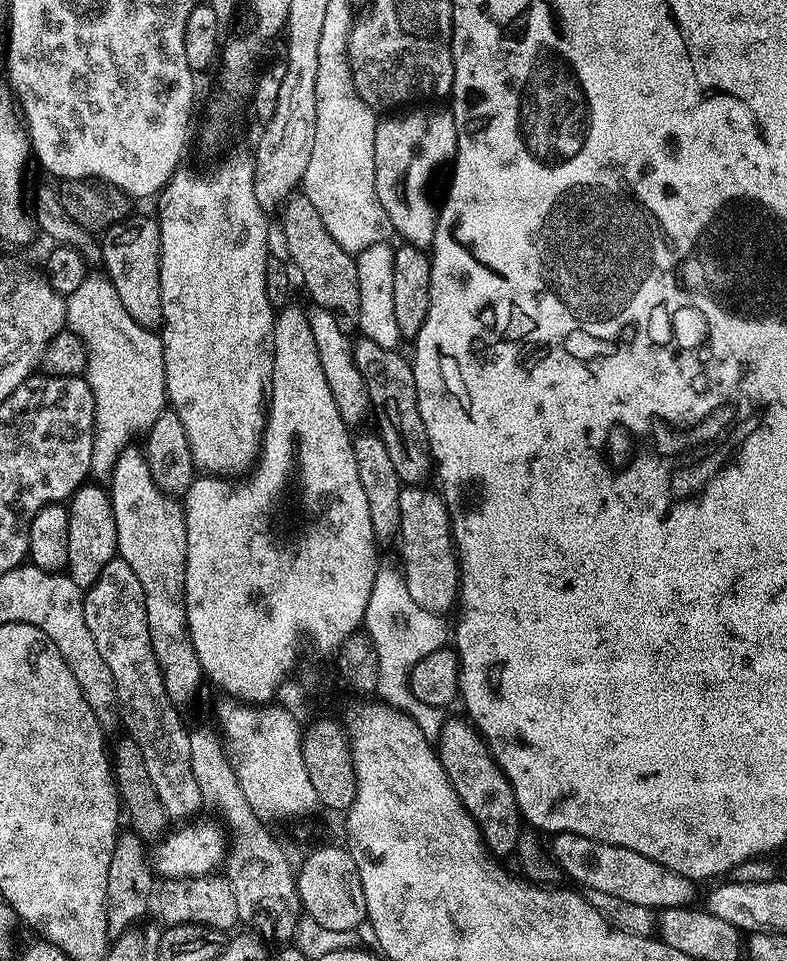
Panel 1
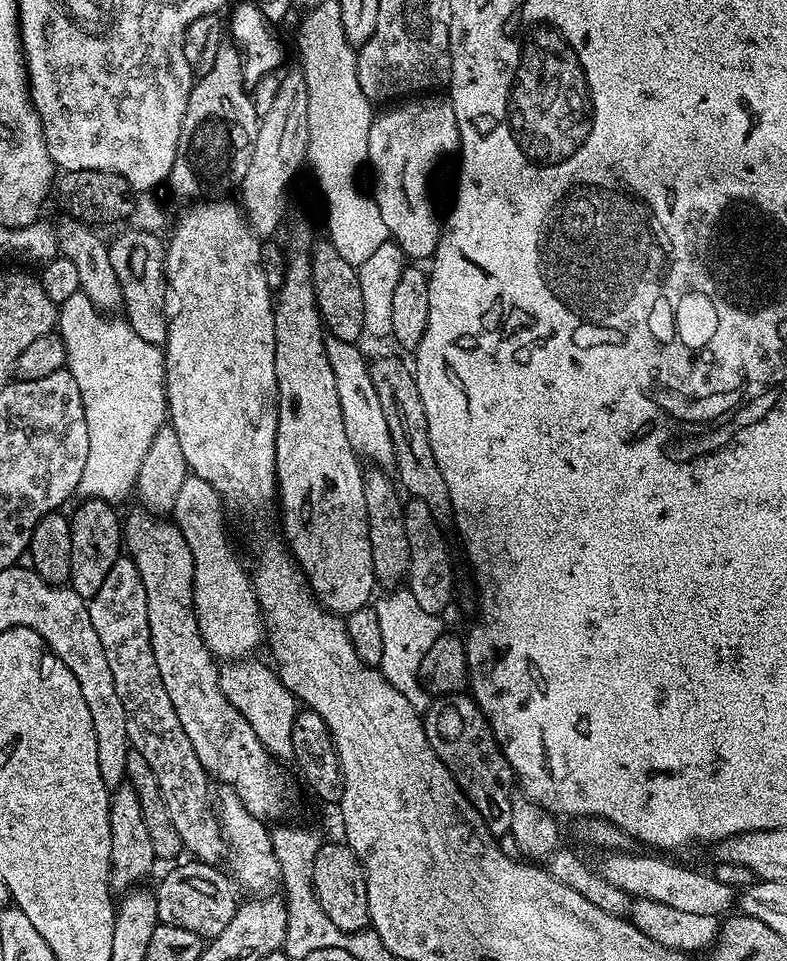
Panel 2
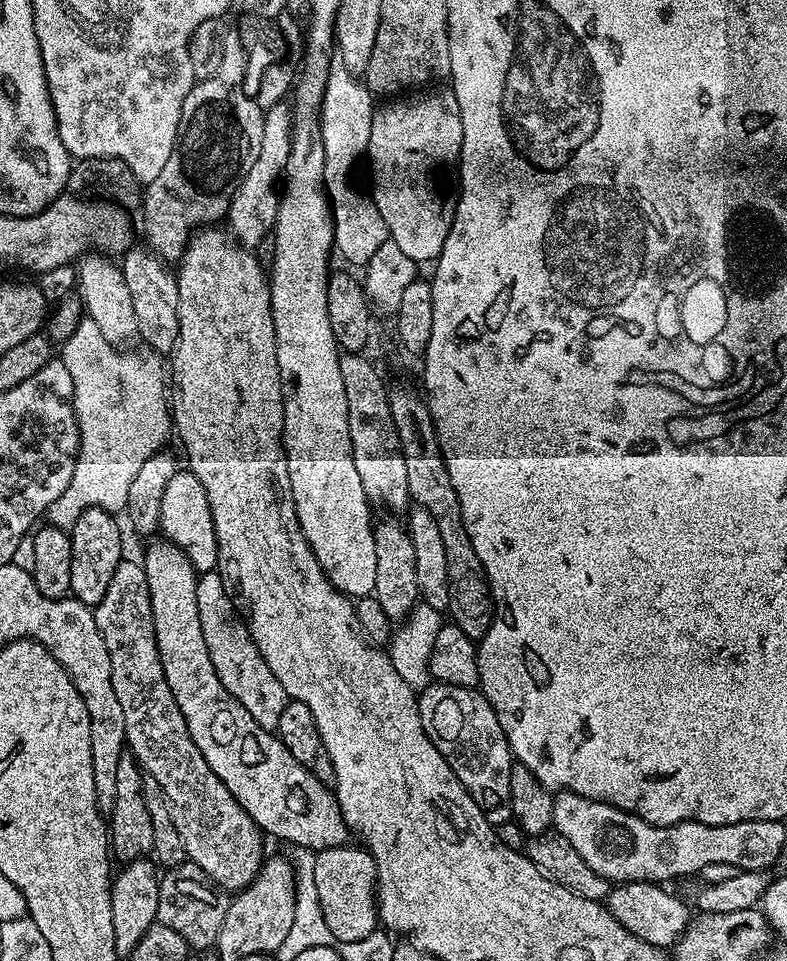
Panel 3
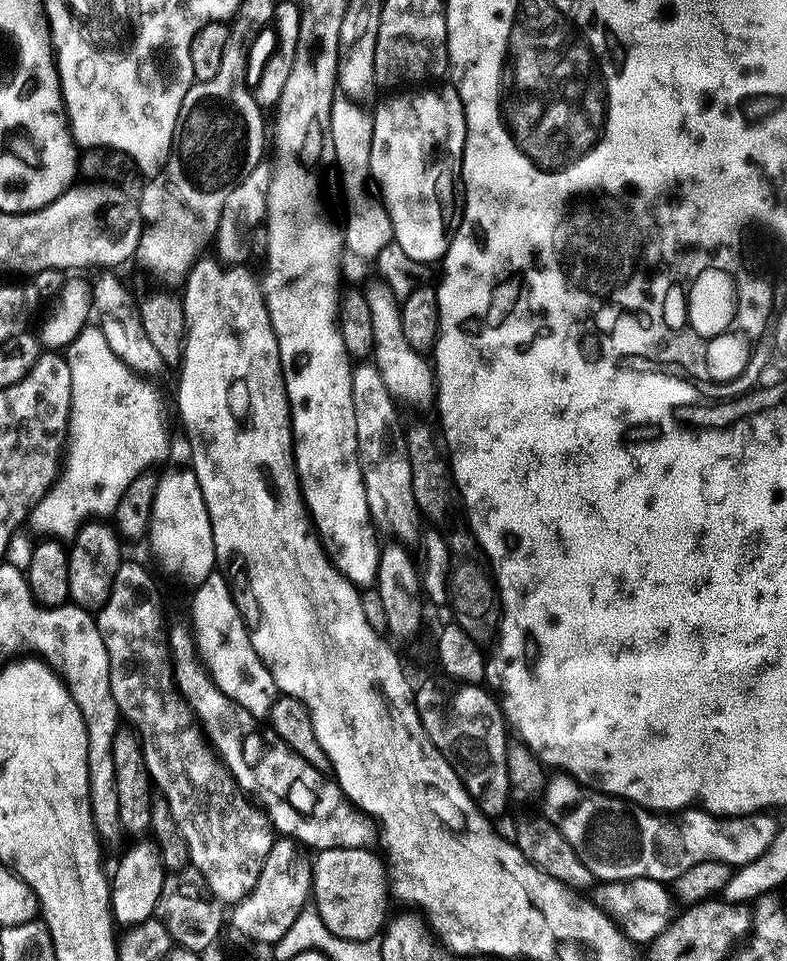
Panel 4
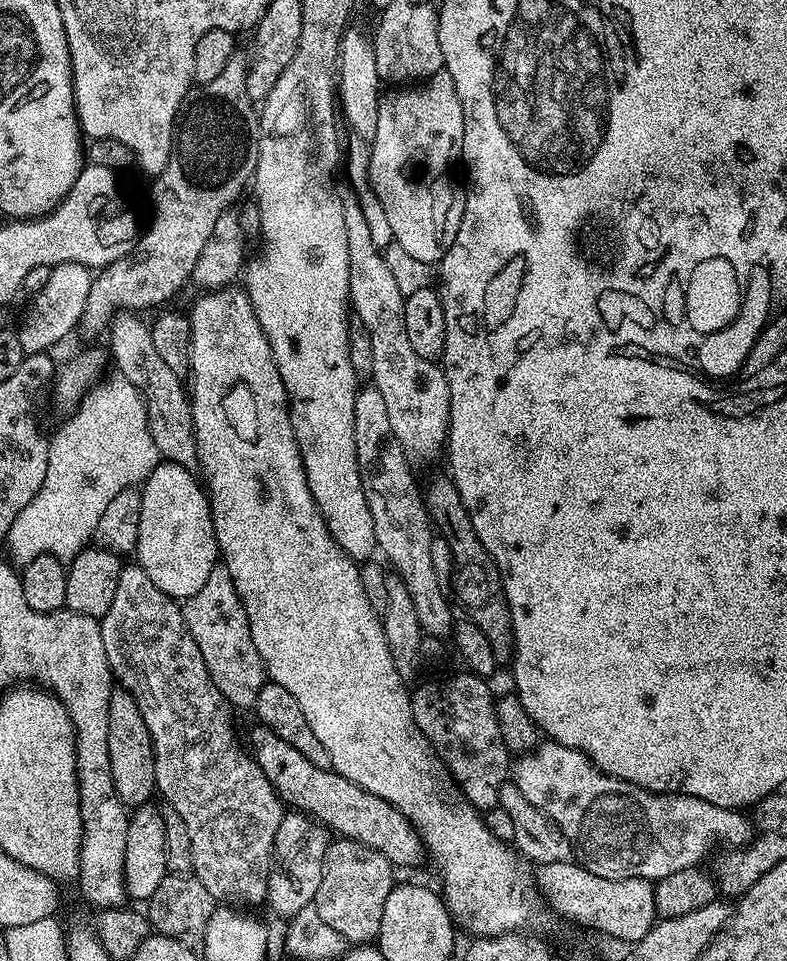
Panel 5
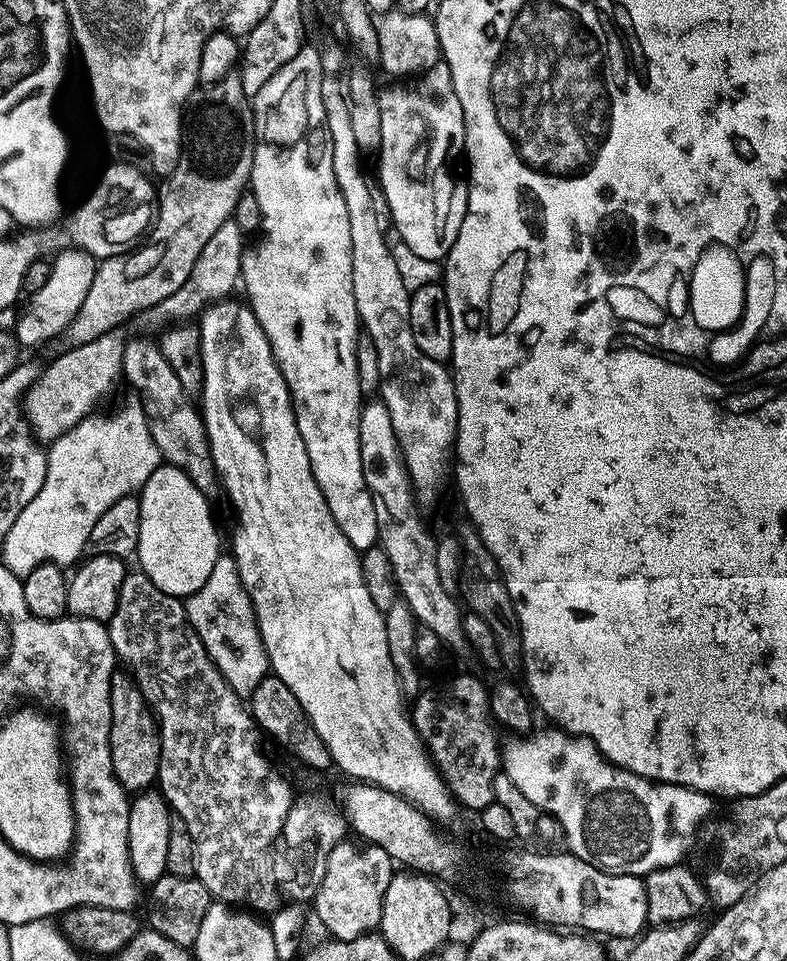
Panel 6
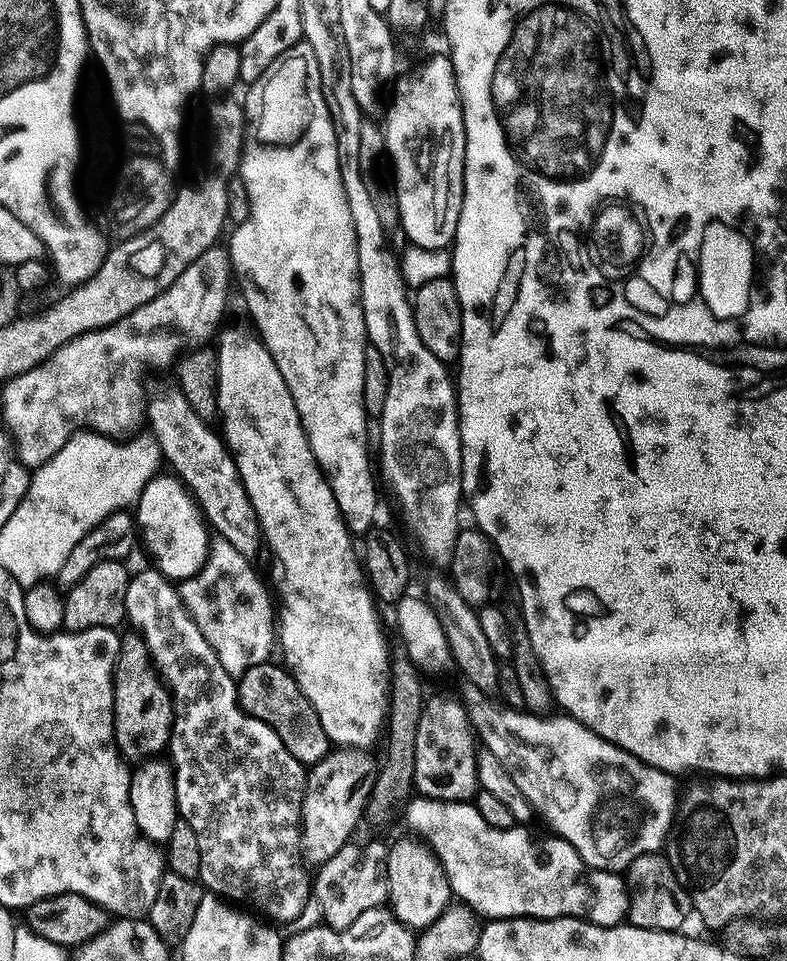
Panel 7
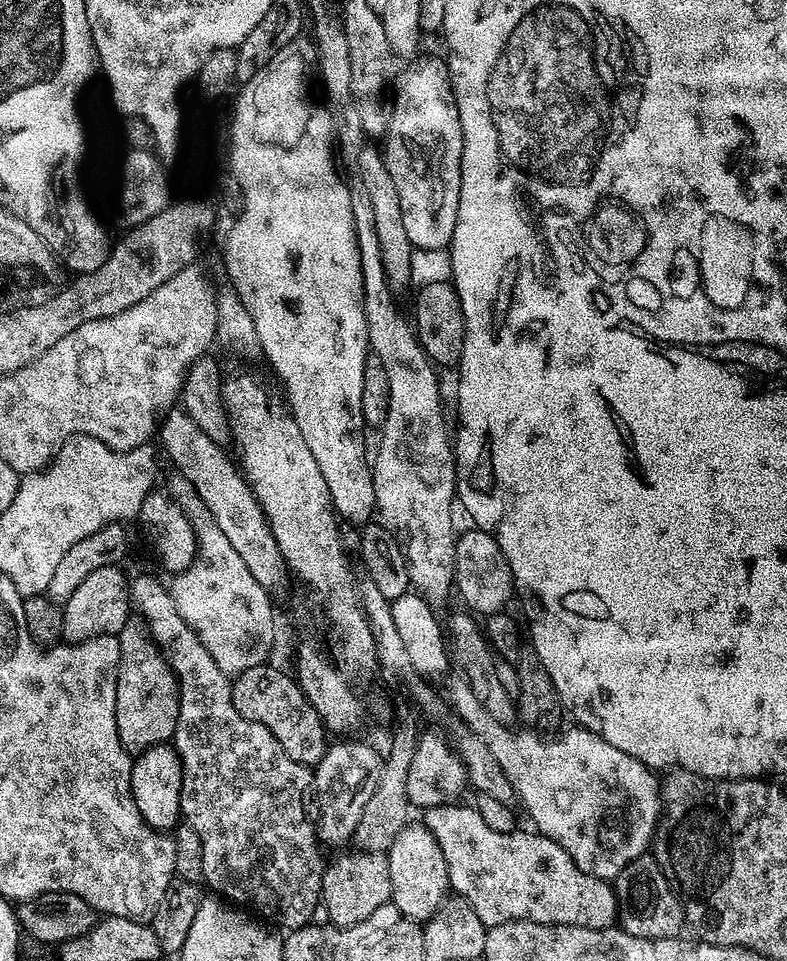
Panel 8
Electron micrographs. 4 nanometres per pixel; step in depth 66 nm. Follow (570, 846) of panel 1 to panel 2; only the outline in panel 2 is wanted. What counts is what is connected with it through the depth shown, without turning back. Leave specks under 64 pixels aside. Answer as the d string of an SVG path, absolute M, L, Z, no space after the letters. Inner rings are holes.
M629 851L610 852L598 871L612 886L635 899L652 900L671 906L674 910L688 911L690 914L720 918L727 915L735 905L736 890L718 882L715 875L706 875L698 870L668 862L656 854L630 854Z

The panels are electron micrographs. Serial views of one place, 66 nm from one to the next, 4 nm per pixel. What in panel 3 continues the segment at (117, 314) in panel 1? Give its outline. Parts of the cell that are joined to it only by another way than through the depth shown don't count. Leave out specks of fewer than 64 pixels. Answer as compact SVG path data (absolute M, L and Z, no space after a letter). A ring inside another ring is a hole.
M84 318L80 325L63 341L62 359L74 382L72 405L76 411L76 425L80 431L80 448L76 451L76 465L70 484L46 511L51 527L70 530L87 508L101 508L119 513L128 503L130 485L138 478L142 465L165 447L164 439L170 436L170 400L164 397L164 384L160 376L140 356L131 356L117 345L111 344L98 330L94 321Z

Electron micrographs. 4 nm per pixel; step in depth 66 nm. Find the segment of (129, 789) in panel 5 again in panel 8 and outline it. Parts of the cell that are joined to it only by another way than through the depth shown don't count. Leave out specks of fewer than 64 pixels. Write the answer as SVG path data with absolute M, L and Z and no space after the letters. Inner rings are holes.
M128 619L124 629L118 633L120 667L116 678L116 725L120 740L129 750L143 750L149 744L167 741L176 731L176 719L180 713L180 682L176 678L176 671L169 657L160 653L161 645L154 639L145 621L137 619Z

